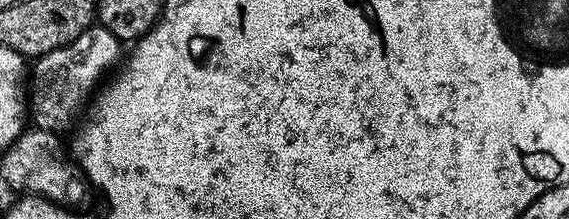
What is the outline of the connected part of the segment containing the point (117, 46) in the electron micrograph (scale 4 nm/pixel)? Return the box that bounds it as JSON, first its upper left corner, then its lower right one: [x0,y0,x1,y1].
[29,25,125,133]

